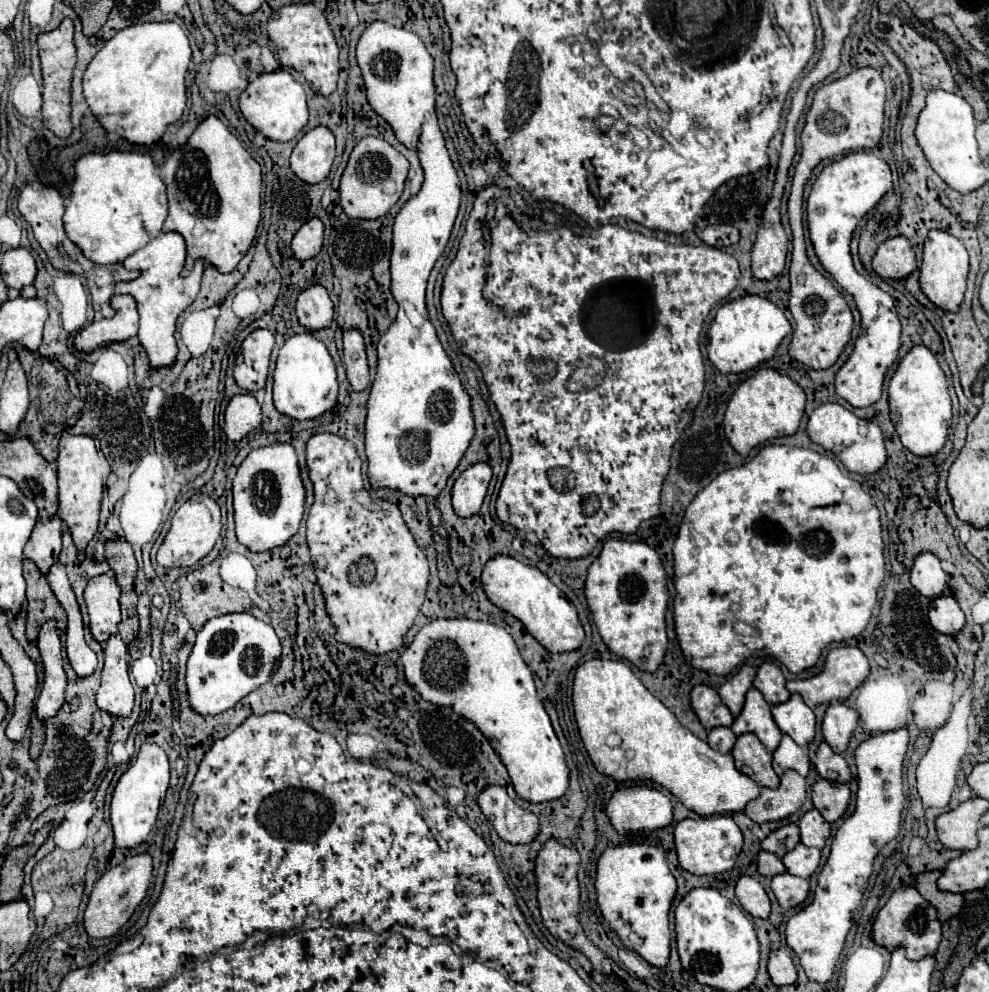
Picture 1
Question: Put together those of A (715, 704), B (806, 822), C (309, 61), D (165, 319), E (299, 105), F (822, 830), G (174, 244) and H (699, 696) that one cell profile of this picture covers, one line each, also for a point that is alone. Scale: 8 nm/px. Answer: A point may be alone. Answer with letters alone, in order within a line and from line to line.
A H
B F
C
D G
E

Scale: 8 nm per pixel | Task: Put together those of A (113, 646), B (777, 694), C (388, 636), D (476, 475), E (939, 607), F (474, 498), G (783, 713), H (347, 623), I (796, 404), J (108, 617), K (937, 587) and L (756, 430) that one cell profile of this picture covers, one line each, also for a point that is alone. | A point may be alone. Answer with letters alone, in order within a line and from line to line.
A
B
C H
D F
E
G
I L
J
K

